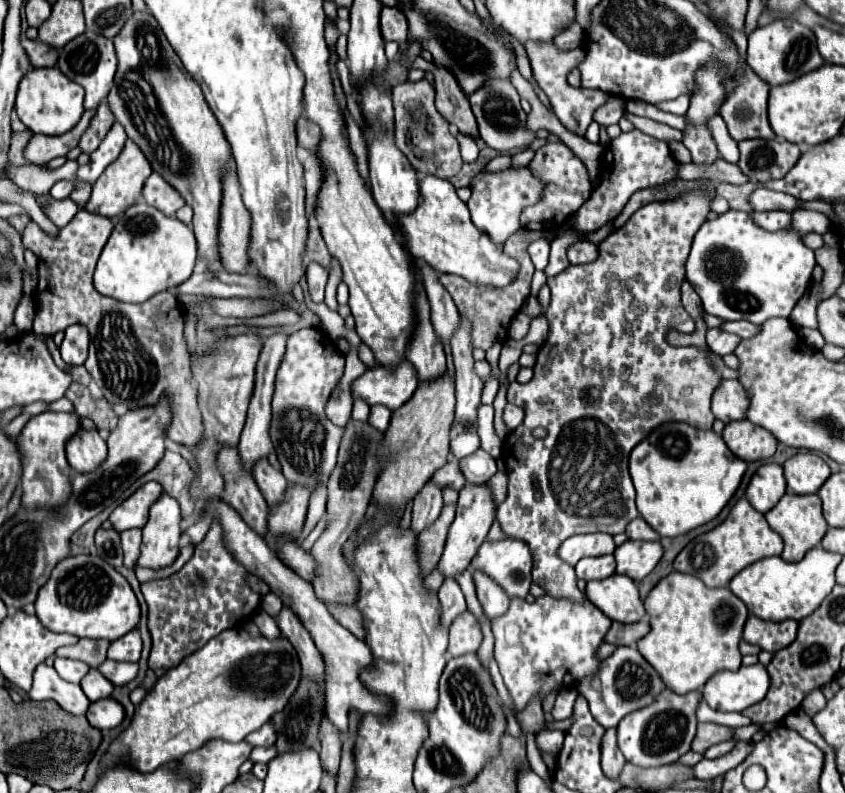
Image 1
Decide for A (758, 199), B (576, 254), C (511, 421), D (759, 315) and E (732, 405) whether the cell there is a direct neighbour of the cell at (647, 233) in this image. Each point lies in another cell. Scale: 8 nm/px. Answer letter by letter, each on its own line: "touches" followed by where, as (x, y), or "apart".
A: apart
B: touches (590, 261)
C: touches (523, 413)
D: touches (690, 249)
E: touches (711, 398)

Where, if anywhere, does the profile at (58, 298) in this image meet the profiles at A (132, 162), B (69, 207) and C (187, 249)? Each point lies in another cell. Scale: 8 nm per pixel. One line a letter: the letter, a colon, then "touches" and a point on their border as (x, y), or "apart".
A: touches (98, 213)
B: touches (71, 219)
C: touches (108, 295)

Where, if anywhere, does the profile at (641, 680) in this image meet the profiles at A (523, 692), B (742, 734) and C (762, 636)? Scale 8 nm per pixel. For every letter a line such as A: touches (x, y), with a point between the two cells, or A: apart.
A: touches (588, 676)
B: apart
C: apart

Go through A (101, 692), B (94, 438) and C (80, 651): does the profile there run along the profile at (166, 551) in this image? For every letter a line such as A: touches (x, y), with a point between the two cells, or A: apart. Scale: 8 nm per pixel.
A: apart
B: apart
C: apart

